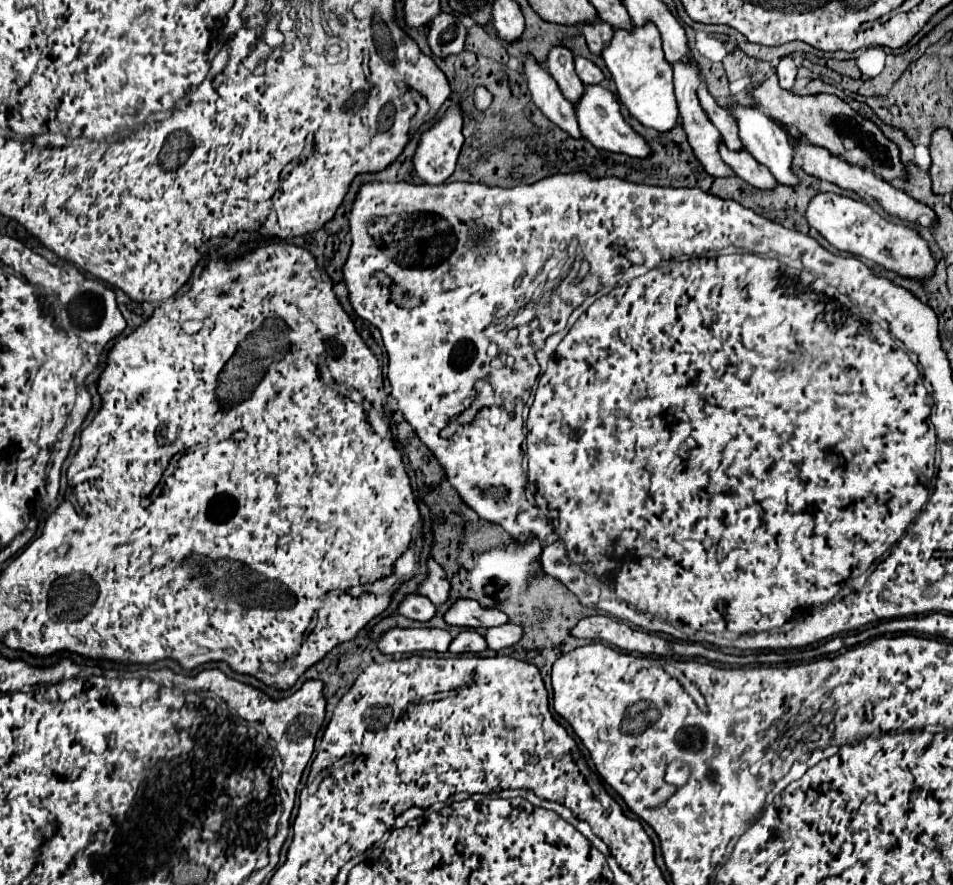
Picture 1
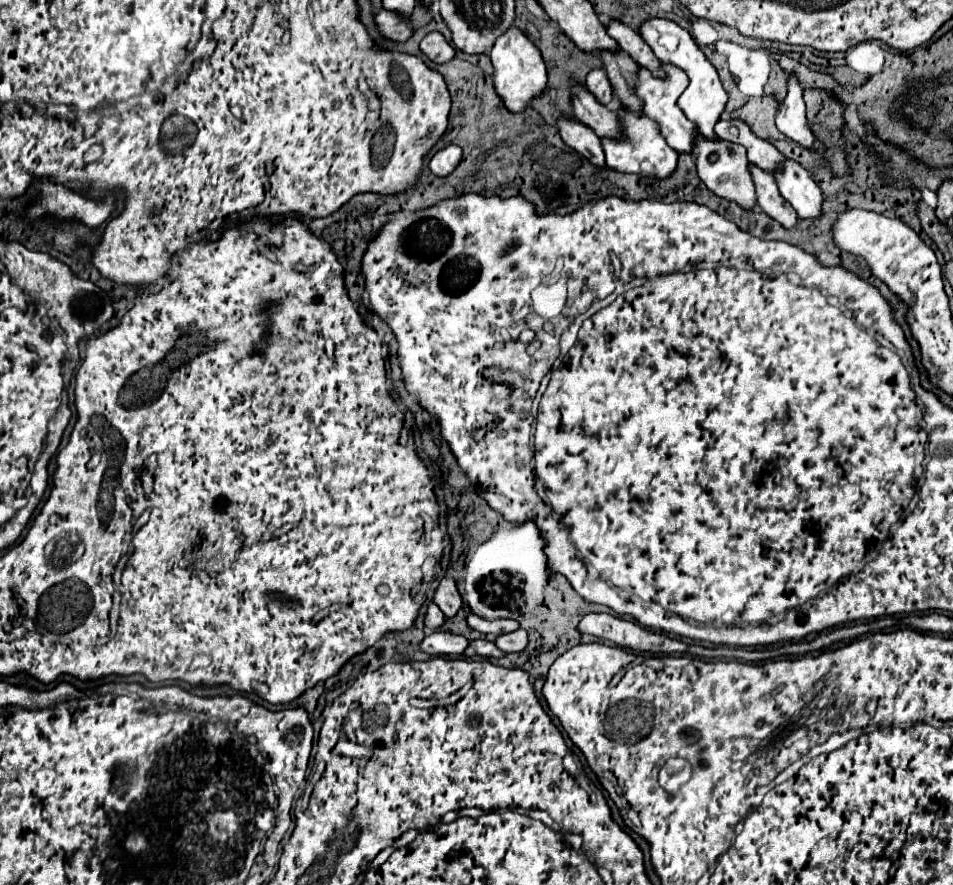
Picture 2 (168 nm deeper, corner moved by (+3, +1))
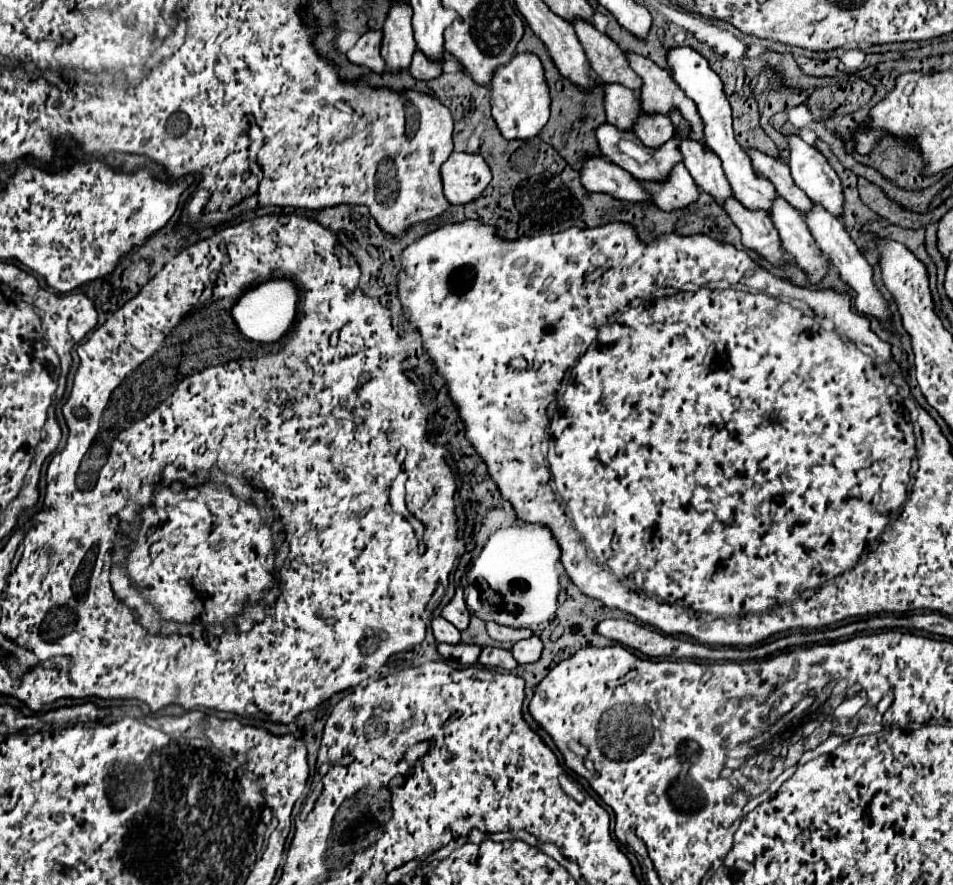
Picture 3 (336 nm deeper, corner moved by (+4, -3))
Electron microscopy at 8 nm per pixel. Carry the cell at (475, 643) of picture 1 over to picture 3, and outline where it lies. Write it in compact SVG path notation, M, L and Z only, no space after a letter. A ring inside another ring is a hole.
M482 648L480 656L478 656L478 664L486 666L486 668L504 668L504 670L512 670L518 666L518 662L512 658L510 650L504 648Z

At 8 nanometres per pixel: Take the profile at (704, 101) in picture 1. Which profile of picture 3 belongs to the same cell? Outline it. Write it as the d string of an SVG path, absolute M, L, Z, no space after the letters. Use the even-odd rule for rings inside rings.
M746 148L748 158L752 160L754 172L758 172L758 176L764 176L766 180L770 180L776 186L776 192L794 208L798 208L800 212L806 212L806 208L810 208L810 198L794 184L792 176L790 176L790 168L788 164L780 162L778 158L772 158L760 150L754 148Z

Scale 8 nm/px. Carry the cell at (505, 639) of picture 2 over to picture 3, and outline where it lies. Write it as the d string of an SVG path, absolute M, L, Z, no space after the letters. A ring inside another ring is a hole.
M530 636L526 640L518 640L512 644L512 656L516 658L518 664L528 664L528 662L536 662L542 654L542 642L536 636Z

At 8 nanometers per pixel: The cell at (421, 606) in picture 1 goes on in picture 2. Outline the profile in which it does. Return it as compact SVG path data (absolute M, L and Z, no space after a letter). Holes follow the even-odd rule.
M431 604L429 610L427 610L427 616L425 616L425 626L427 626L429 630L437 630L437 628L441 628L443 624L445 624L443 612L439 612L439 608L437 608L435 604Z

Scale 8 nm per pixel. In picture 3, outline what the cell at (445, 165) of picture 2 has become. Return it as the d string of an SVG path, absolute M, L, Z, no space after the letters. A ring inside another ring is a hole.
M452 152L440 168L444 194L448 202L464 204L482 194L492 180L488 164L478 154Z

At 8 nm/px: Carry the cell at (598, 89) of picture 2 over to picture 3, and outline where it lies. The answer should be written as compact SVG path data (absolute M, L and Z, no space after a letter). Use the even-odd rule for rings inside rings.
M604 84L604 110L606 120L618 128L632 130L634 126L634 100L638 96L622 84Z

